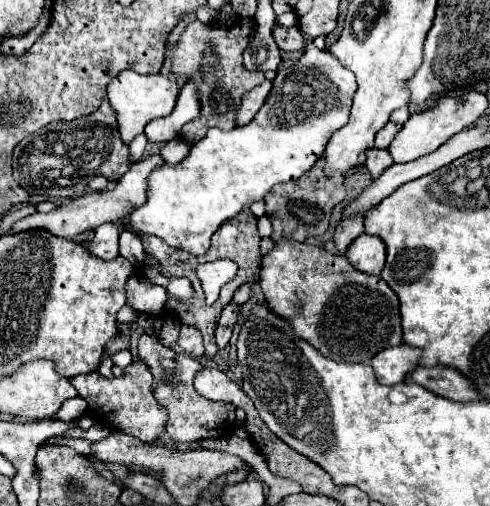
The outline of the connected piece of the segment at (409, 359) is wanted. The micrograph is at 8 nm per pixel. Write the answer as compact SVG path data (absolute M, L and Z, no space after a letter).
M400 344L400 346L394 346L392 350L382 350L380 354L376 354L370 366L380 384L394 386L406 378L406 374L416 366L418 358L420 358L420 350Z

